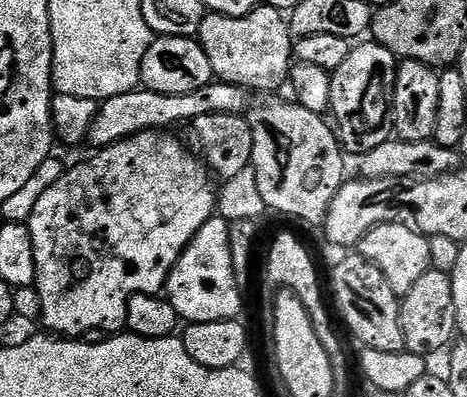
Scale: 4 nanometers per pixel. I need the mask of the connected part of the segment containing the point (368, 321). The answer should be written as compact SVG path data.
M349 253L333 267L333 299L345 327L361 342L362 348L379 349L379 353L395 353L405 350L403 329L399 325L401 301L387 285L387 277L371 265L362 255Z

